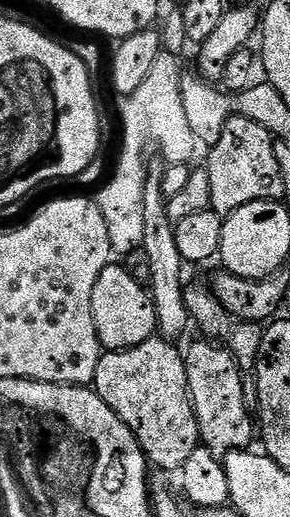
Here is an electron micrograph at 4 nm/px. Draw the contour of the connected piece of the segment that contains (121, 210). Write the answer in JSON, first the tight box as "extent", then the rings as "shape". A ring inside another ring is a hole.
{"extent":[94,53,198,257],"shape":[[[168,53],[161,54],[150,68],[146,81],[138,85],[133,95],[127,96],[124,107],[124,144],[120,147],[120,160],[112,180],[94,195],[94,201],[106,217],[106,233],[110,233],[112,254],[125,257],[143,248],[142,193],[148,180],[149,168],[144,167],[144,147],[151,143],[161,143],[164,147],[180,147],[179,162],[191,164],[196,155],[198,141],[186,118],[182,105],[182,77],[185,72],[176,64],[176,59]]]}

